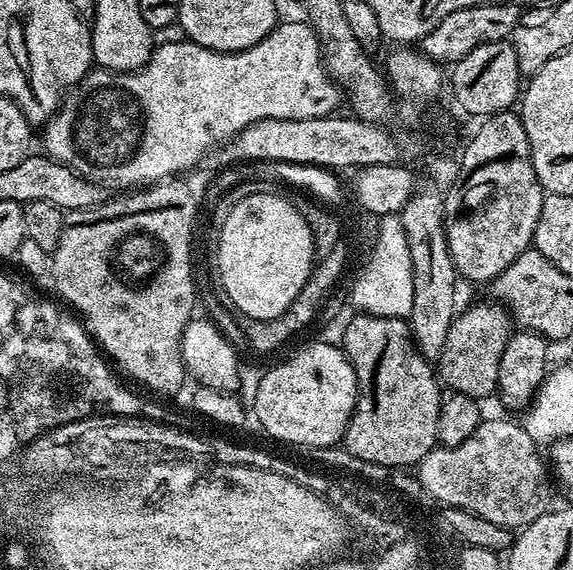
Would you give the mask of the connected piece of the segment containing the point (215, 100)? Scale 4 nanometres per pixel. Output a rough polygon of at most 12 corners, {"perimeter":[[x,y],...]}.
{"perimeter":[[311,25],[93,68],[43,152],[101,187],[175,178],[262,119],[335,114]]}

